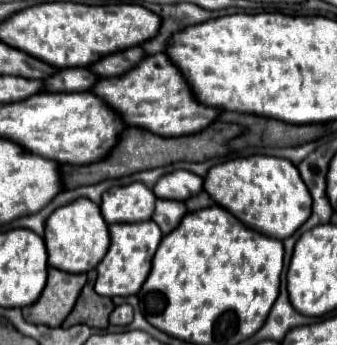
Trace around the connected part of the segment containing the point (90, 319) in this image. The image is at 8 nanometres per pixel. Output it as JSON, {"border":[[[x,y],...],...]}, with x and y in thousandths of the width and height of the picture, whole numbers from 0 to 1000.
{"border":[[[264,800],[264,817],[240,841],[240,858],[234,858],[223,893],[187,933],[187,951],[223,945],[223,939],[258,939],[270,951],[318,951],[323,910],[335,904],[335,875],[329,875],[329,864],[306,864],[306,858],[282,852],[276,823],[282,823],[276,800]]]}

